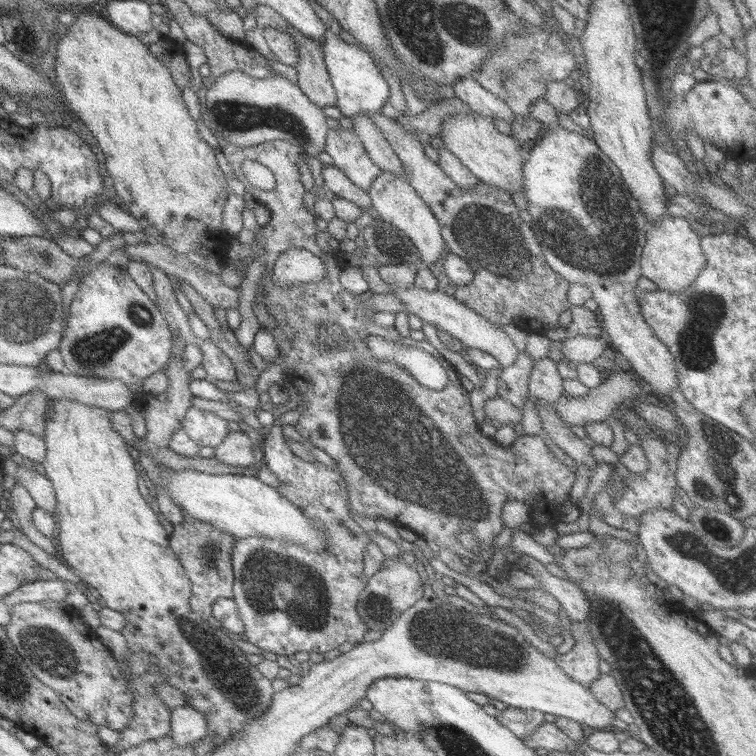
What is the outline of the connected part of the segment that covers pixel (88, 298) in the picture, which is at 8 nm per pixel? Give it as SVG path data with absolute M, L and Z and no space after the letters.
M97 263L93 270L81 275L78 289L71 299L67 326L63 327L62 337L57 346L64 364L64 370L75 376L117 379L132 390L132 400L123 408L129 413L129 424L137 439L145 436L145 418L140 408L147 392L141 390L141 381L146 376L157 373L168 362L172 347L172 336L164 316L149 300L149 297L129 278L124 269L108 263Z

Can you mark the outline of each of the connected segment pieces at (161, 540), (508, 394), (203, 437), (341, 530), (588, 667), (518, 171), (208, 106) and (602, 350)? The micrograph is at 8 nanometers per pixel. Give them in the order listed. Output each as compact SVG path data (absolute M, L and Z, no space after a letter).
M53 399L52 411L45 416L45 460L37 467L52 485L57 512L54 541L57 558L72 570L80 582L97 590L103 606L120 612L125 626L120 633L127 648L134 653L152 657L158 671L186 698L183 706L197 710L205 718L207 735L215 734L215 747L232 738L249 721L269 710L273 689L270 680L245 659L245 653L231 642L231 633L215 629L197 616L188 605L190 583L184 569L170 550L167 534L157 516L142 498L137 488L135 454L125 446L123 438L109 425L110 412L98 406L89 406L71 399Z
M519 351L516 360L509 366L502 367L497 378L496 396L510 405L522 408L528 389L528 376L533 366L533 359L527 353Z
M190 406L181 420L185 435L199 447L215 448L229 434L227 422L206 410Z
M276 423L265 428L269 434L264 438L261 462L278 481L275 488L277 494L309 519L312 527L317 527L326 534L328 553L311 552L297 544L284 544L262 537L235 539L231 555L232 599L236 604L237 616L243 625L241 635L245 636L245 642L276 656L287 656L295 652L323 654L337 648L343 642L361 644L368 628L356 611L356 604L368 580L362 574L362 552L371 537L366 535L348 513L348 488L339 469L336 467L330 470L316 461L307 462L297 458L285 444Z
M571 621L570 631L574 638L573 646L564 654L556 653L553 660L567 678L589 689L601 673L598 670L600 658L595 652L585 621Z
M456 113L444 121L441 125L442 131L437 134L447 149L469 172L489 186L507 191L510 195L514 192L521 193L522 190L522 164L531 143L519 142L510 135L499 133L493 127L492 119L468 114L460 116Z
M238 70L221 74L205 93L205 121L208 129L239 148L254 148L270 140L285 140L299 146L301 152L316 156L324 151L331 123L323 111L309 102L300 89L277 74L269 79L247 76Z
M574 336L562 341L561 357L571 365L593 362L595 358L608 353L607 341L603 336Z

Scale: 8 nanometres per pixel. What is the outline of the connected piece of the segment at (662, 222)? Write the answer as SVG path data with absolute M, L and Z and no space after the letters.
M662 216L659 220L649 222L645 231L644 246L641 250L640 275L651 280L658 290L679 292L694 283L699 271L706 265L706 258L699 248L700 238L690 227L690 221L677 216Z

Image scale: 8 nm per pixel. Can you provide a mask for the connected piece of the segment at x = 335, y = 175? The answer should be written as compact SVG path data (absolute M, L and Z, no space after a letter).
M322 165L323 190L330 190L335 197L355 204L363 211L370 211L370 198L366 191L353 184L338 168Z

